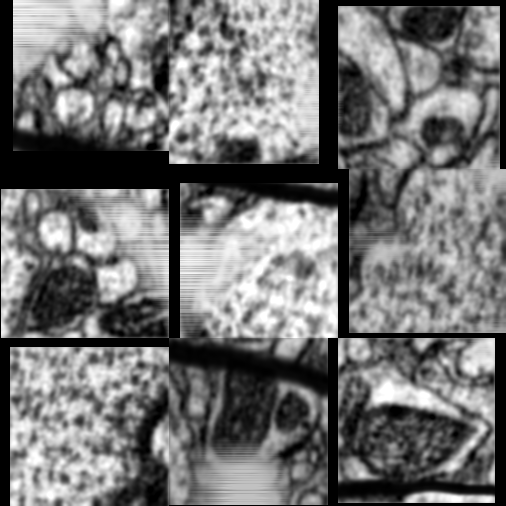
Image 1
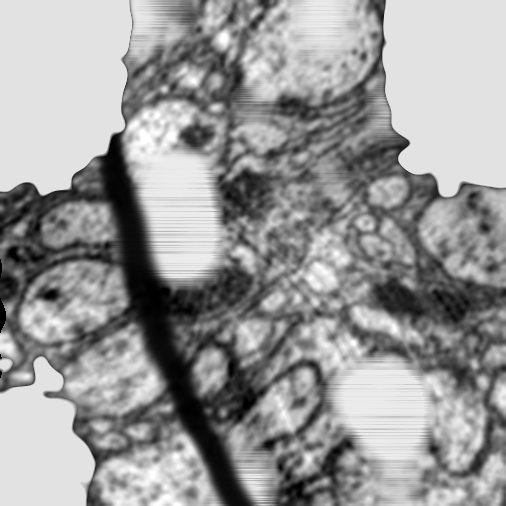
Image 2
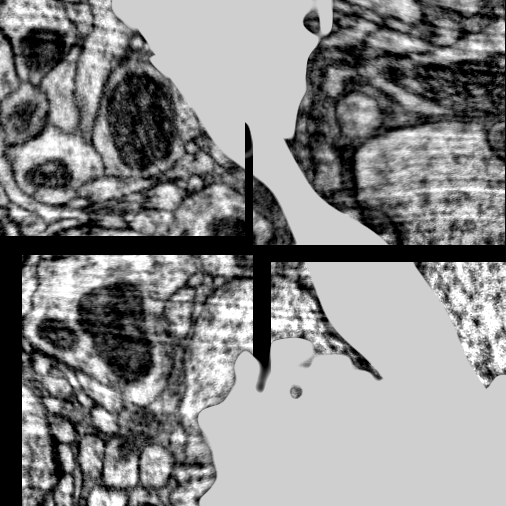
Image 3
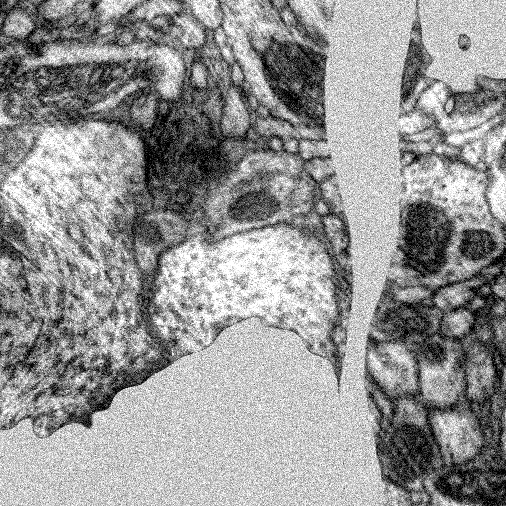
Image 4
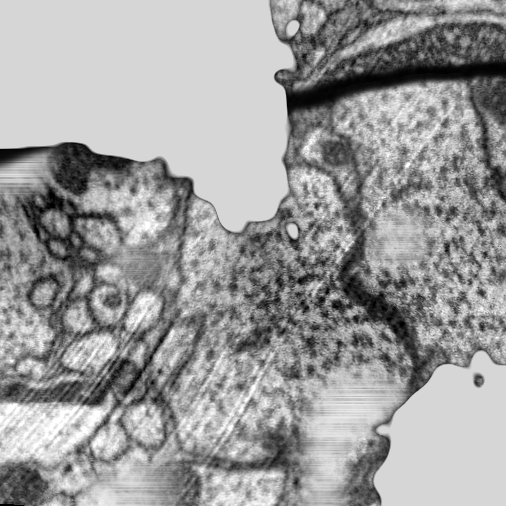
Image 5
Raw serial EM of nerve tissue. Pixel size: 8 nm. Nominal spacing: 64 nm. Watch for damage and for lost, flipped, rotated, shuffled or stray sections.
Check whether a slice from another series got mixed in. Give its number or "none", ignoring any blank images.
2

